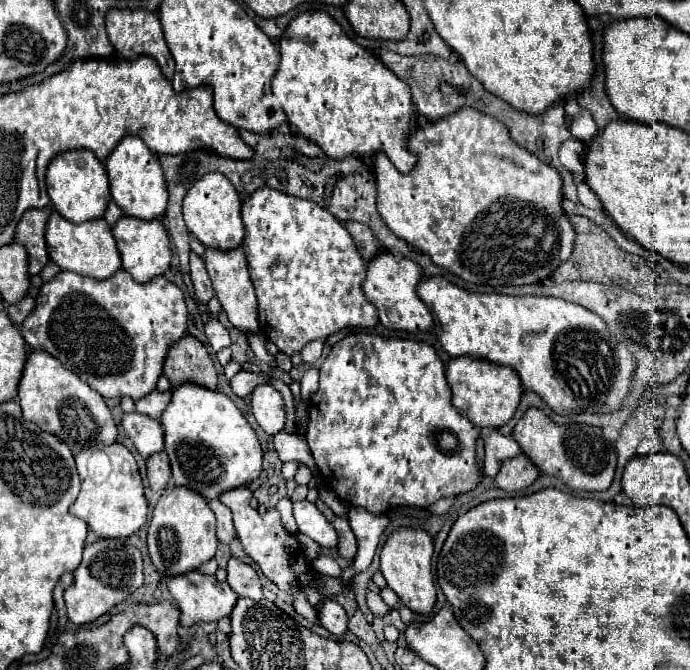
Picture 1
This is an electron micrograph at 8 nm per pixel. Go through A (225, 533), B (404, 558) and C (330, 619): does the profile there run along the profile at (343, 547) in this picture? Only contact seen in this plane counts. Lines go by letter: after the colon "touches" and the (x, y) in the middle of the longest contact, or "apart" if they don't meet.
A: apart
B: apart
C: apart

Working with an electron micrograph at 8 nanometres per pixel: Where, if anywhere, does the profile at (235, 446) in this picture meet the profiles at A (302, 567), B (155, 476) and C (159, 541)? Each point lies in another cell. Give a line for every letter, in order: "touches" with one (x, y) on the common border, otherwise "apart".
A: touches (232, 489)
B: touches (169, 464)
C: touches (193, 490)

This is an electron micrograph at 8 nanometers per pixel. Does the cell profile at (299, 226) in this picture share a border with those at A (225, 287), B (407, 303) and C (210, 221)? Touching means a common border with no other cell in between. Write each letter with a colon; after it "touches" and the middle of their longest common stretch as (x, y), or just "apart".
A: touches (252, 285)
B: touches (365, 295)
C: touches (242, 221)

